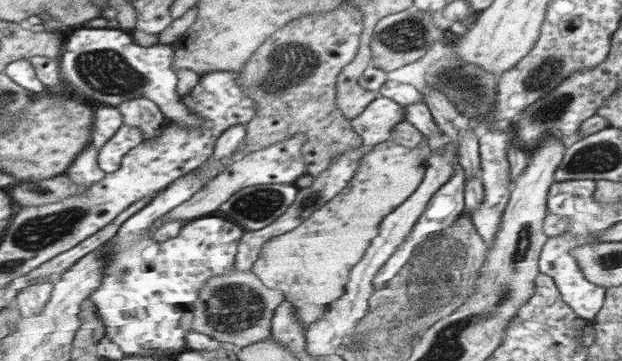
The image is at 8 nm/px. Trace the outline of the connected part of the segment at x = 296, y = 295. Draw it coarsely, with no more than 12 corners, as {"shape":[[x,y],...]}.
{"shape":[[429,139],[367,149],[355,177],[251,273],[303,333],[345,295],[383,217],[427,173]]}

